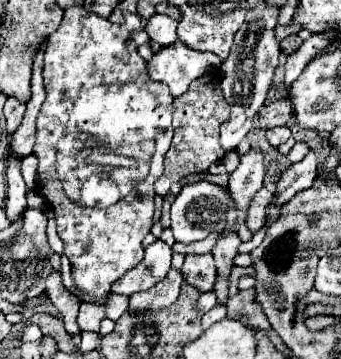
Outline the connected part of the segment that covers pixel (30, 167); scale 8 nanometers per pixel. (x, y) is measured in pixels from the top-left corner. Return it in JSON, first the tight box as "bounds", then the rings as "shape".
{"bounds":[22,154,38,188],"shape":[[[33,154],[22,160],[22,176],[27,186],[34,188],[38,181],[38,159]]]}

